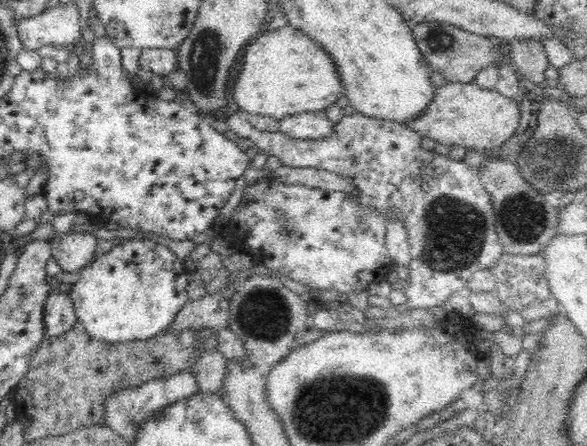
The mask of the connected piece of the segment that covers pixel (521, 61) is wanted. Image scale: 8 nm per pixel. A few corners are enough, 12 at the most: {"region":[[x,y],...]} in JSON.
{"region":[[513,40],[509,47],[518,75],[547,86],[550,63],[542,43]]}

